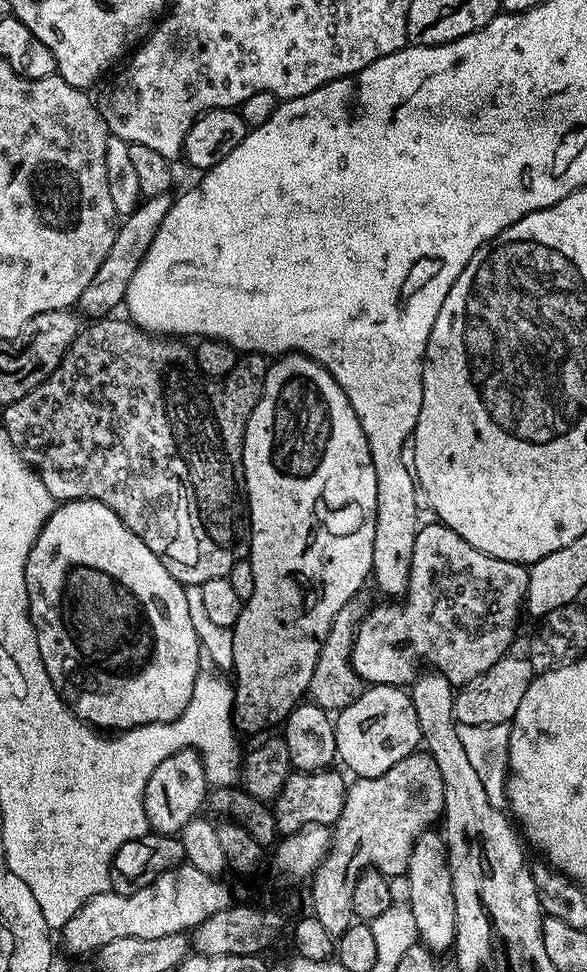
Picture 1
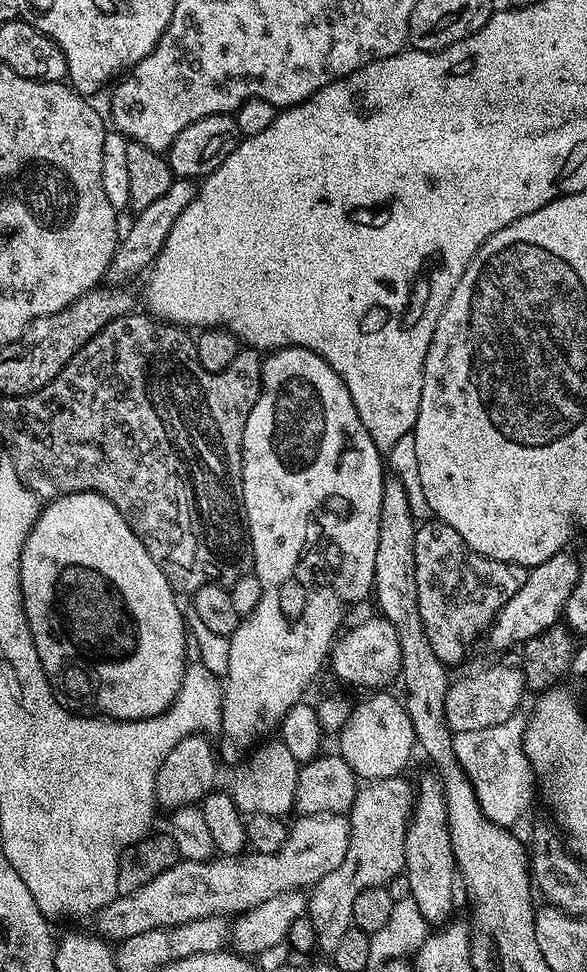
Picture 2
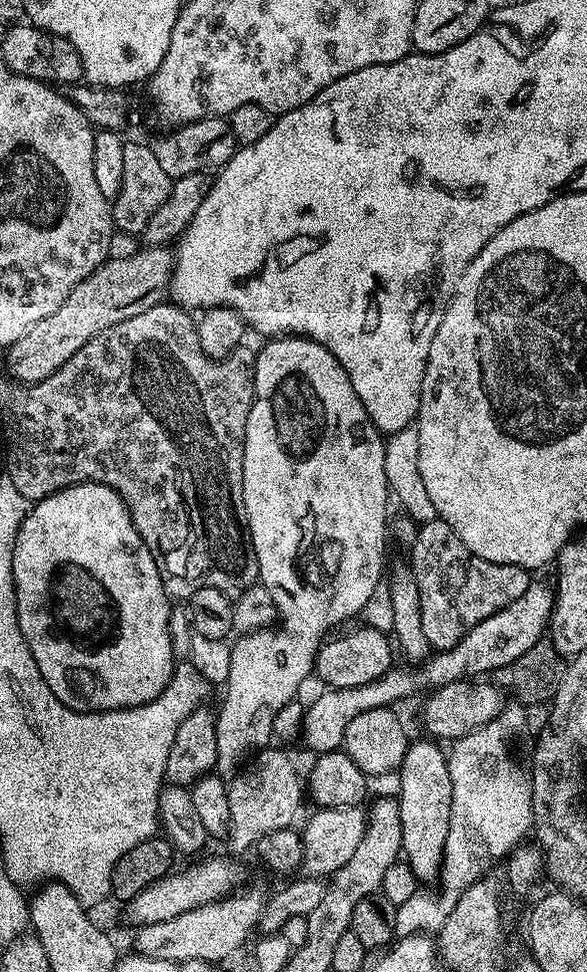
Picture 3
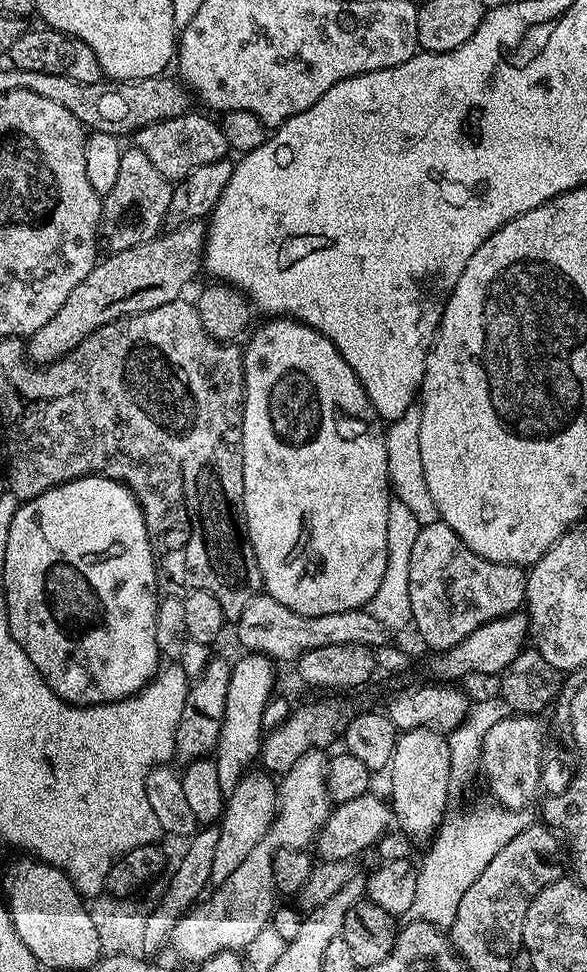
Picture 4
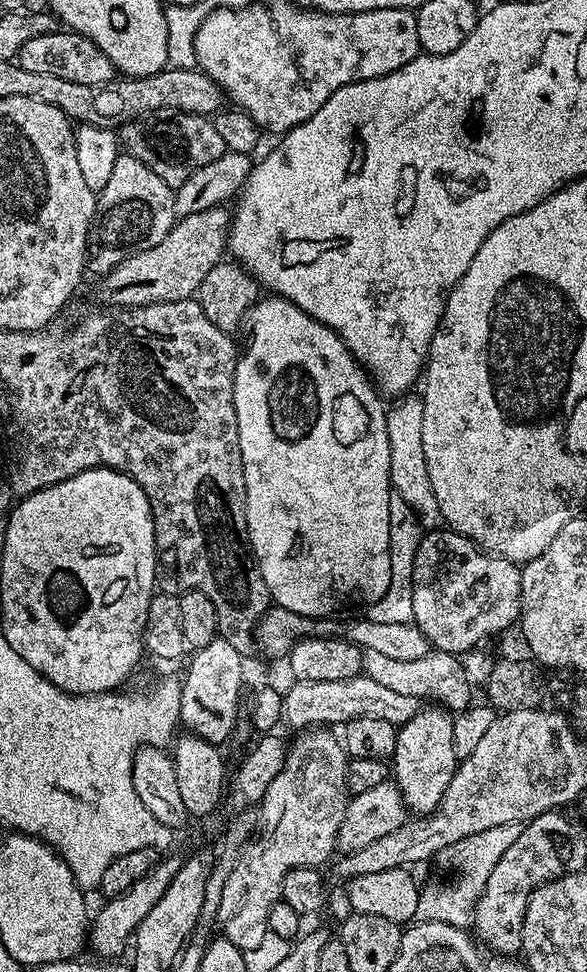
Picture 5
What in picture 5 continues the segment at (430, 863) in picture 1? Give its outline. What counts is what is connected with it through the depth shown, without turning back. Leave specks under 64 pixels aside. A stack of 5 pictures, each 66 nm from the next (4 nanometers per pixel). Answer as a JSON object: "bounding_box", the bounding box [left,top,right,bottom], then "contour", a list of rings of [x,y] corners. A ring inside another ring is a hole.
{"bounding_box":[390,707,457,816],"contour":[[[421,707],[410,722],[399,725],[396,753],[390,758],[390,772],[405,809],[416,816],[427,816],[433,812],[442,802],[442,794],[446,794],[450,778],[454,778],[457,763],[452,716],[443,707]]]}

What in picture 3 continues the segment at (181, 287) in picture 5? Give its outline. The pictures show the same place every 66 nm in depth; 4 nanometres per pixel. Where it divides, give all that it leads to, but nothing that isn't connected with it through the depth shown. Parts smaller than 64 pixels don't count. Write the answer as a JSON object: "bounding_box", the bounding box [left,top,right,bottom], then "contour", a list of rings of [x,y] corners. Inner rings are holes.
{"bounding_box":[6,246,173,385],"contour":[[[164,246],[141,249],[129,256],[113,255],[99,264],[94,274],[78,282],[78,286],[66,294],[66,302],[62,302],[54,314],[42,318],[42,322],[34,322],[34,326],[6,350],[7,375],[23,385],[42,382],[50,378],[54,370],[66,366],[66,362],[102,330],[110,330],[110,326],[118,326],[118,322],[126,322],[126,318],[134,318],[134,314],[165,303],[172,282],[173,253]]]}

